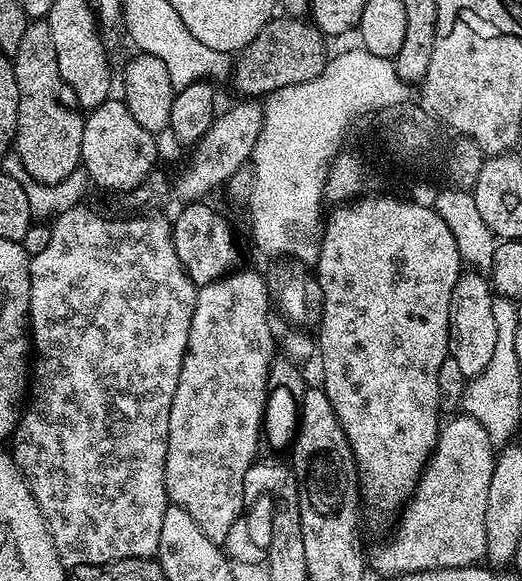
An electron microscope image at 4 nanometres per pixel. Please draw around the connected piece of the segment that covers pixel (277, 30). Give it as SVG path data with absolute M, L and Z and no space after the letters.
M272 18L261 34L257 34L257 38L253 38L253 42L234 57L233 77L236 90L243 95L240 97L263 98L278 88L309 82L325 70L329 59L328 41L314 23L303 18L279 19Z

